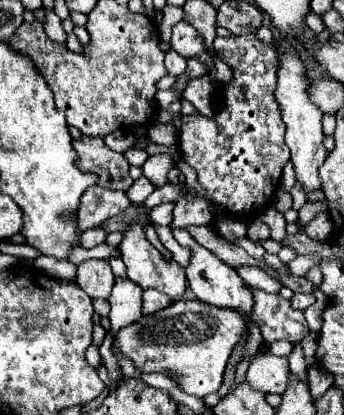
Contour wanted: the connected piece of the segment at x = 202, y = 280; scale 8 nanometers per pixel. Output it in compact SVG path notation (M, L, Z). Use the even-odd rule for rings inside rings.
M175 229L173 237L181 247L187 247L191 251L191 263L187 267L187 279L189 279L189 287L197 295L197 299L211 303L211 305L217 305L217 307L235 307L235 309L241 309L245 315L249 315L249 311L253 307L253 297L251 297L251 293L247 293L247 289L245 289L243 281L239 279L239 275L235 273L235 269L231 269L227 263L217 259L205 247L201 247L185 229Z

